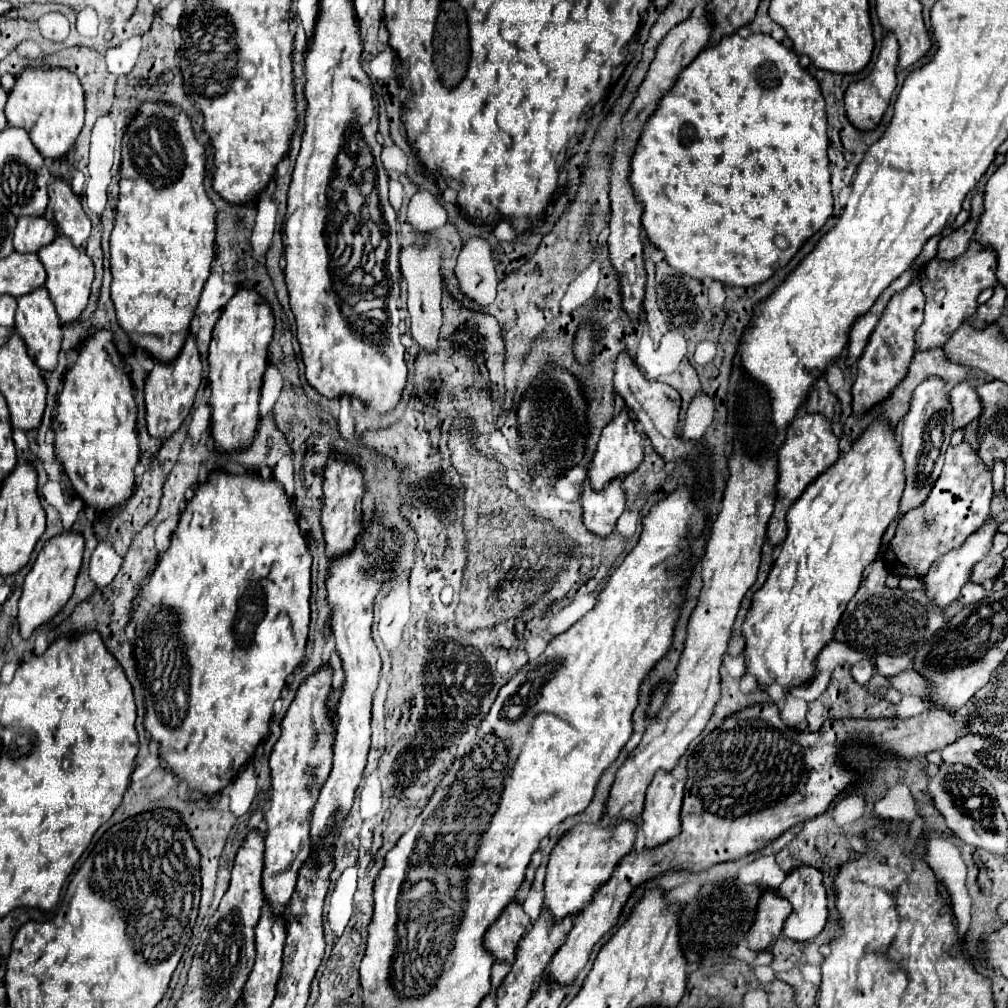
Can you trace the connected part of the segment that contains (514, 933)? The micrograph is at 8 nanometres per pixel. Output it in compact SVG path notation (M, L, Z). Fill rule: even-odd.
M516 900L510 902L508 908L502 910L502 916L498 916L486 930L484 934L486 950L490 950L496 960L514 962L518 942L526 934L528 926L530 926L528 914Z

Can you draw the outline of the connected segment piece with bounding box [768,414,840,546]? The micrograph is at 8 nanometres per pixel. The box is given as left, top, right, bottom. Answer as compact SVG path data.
M806 414L792 420L786 432L786 442L776 452L778 458L778 482L776 482L776 502L774 514L768 522L768 542L778 546L786 538L786 512L794 504L794 500L806 490L806 486L816 480L822 472L826 472L840 456L838 438L832 434L832 422L818 414Z

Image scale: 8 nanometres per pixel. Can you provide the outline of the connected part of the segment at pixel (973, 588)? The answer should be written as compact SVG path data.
M968 582L968 584L962 588L958 600L960 600L962 604L970 604L970 602L982 600L984 596L986 596L986 592L984 592L984 588L982 588L980 584L970 584L970 582Z

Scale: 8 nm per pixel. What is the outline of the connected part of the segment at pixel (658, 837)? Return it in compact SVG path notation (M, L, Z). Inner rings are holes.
M658 772L646 792L646 804L642 812L642 832L646 836L646 848L656 848L680 834L680 808L684 800L684 784L668 772Z

